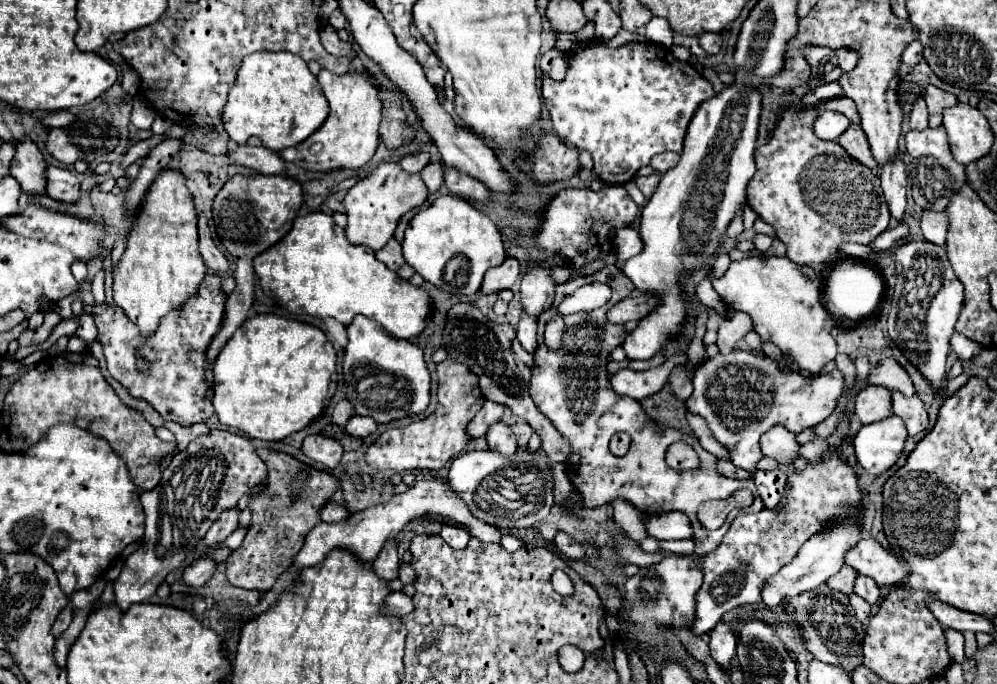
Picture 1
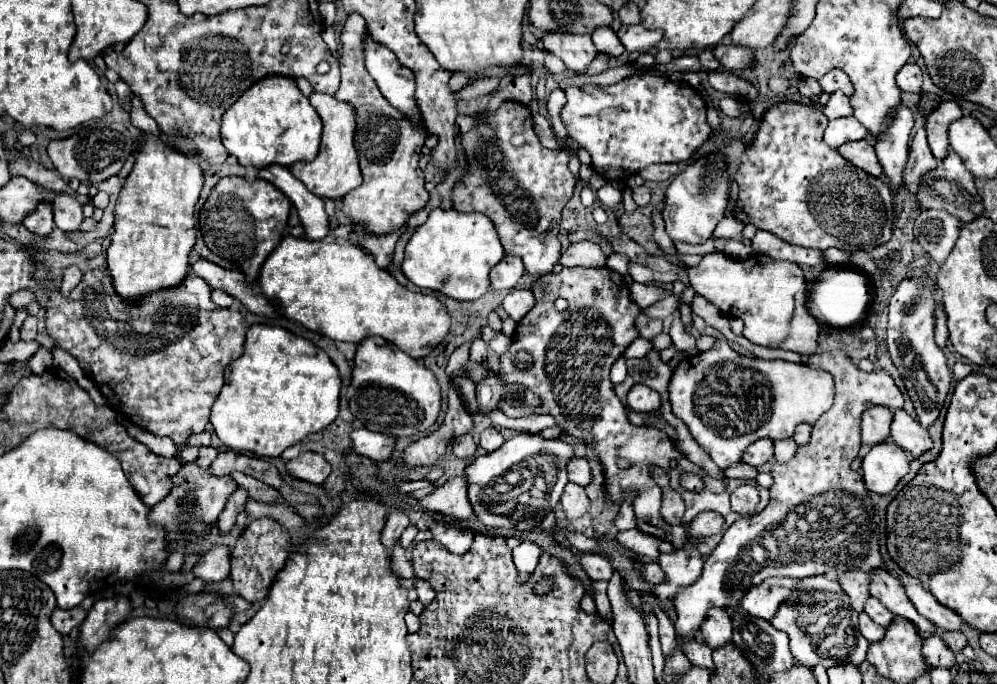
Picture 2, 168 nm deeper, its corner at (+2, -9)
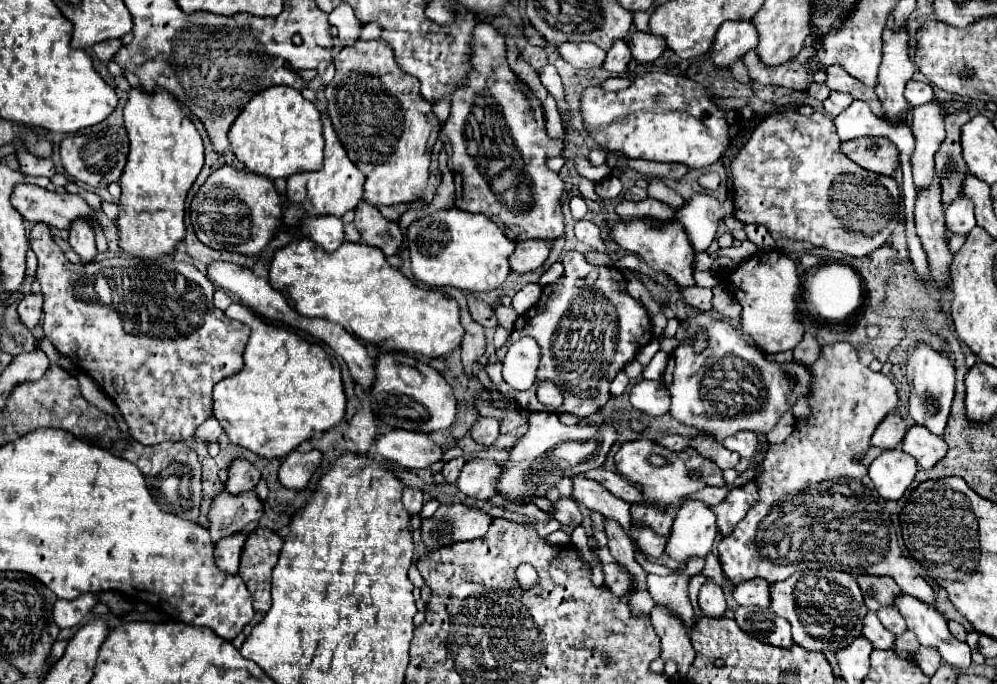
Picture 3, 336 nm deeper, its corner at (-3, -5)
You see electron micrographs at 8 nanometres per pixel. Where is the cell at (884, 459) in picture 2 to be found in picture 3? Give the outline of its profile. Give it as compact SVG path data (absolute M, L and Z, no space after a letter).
M901 448L885 450L869 466L869 478L885 500L899 500L911 486L917 474L917 464Z

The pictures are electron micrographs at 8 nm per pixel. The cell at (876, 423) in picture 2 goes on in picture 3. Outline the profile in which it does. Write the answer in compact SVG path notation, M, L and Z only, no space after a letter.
M889 414L877 426L877 430L875 430L873 438L871 438L871 444L879 446L881 450L893 450L893 448L897 448L901 444L905 432L907 432L907 426L901 420L901 416L899 414Z

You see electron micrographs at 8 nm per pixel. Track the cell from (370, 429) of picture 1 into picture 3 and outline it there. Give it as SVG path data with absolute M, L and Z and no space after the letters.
M393 430L375 440L375 450L385 460L403 468L429 468L443 460L443 448L423 432Z

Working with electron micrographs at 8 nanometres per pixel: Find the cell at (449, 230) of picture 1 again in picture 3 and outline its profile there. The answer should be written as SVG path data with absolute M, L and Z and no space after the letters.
M459 208L437 210L431 216L419 218L409 226L407 232L411 268L415 278L425 286L455 286L469 292L489 292L499 288L509 268L509 256L515 244L495 228L485 216L475 216Z

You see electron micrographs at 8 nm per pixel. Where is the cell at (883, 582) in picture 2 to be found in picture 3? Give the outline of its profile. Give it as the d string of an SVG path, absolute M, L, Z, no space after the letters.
M907 594L899 596L899 600L895 600L895 606L905 616L907 628L915 632L921 646L935 648L941 658L953 668L969 668L971 650L967 642L959 642L951 636L947 618L939 610Z

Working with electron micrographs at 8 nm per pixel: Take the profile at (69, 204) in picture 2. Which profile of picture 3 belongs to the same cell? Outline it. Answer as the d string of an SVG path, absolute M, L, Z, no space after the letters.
M75 224L75 228L71 228L69 246L79 254L81 264L89 264L97 256L95 234L91 232L91 228L87 228L87 224Z

